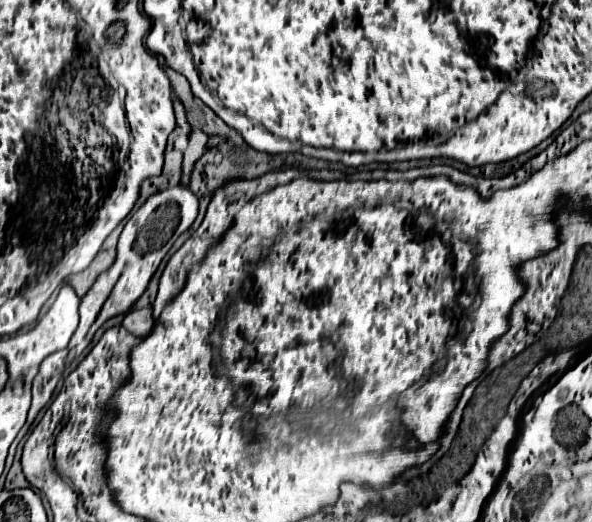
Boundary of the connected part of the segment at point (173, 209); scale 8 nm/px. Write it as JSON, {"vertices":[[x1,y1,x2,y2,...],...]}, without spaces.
{"vertices":[[171,187,165,191,159,191,155,195,151,195,145,205,141,205,133,217,127,221,121,237,119,237,119,245,117,245,117,257,115,263,103,271,97,281,93,283,93,287,87,291,87,295,81,299,81,307,79,307,79,315,81,315,81,323,75,331,75,335,71,337,71,343,67,347,67,351,77,351,83,353,85,347,91,343,95,331,101,327,101,311,103,307,109,303,111,291,115,287,119,287,119,313,127,313,129,307,143,295,143,291,149,285,149,279,153,277,153,273,157,271,159,263,163,261,163,257,167,255,167,251,171,249,171,245,175,243,175,239,185,233,191,223,197,217,197,197,191,193,189,187]]}

